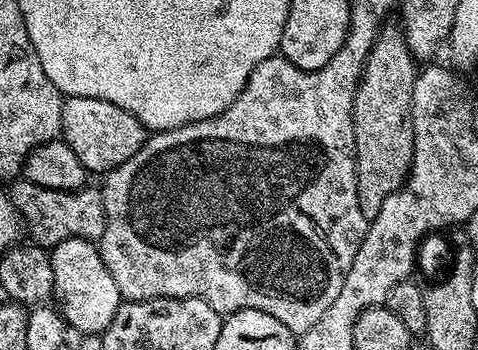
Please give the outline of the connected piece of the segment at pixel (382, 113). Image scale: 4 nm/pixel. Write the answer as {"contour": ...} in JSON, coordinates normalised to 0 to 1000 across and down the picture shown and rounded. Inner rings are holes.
{"contour":[[[805,66],[762,186],[753,246],[736,309],[745,354],[745,520],[749,591],[778,634],[799,603],[799,580],[816,569],[854,511],[866,443],[866,363],[862,360],[862,274],[874,206],[874,177],[862,160],[835,69]]]}

